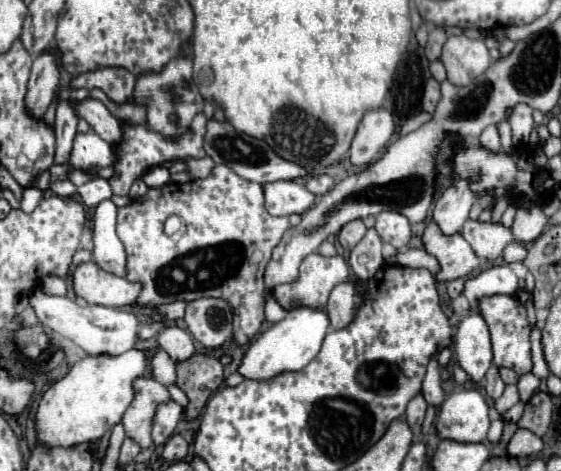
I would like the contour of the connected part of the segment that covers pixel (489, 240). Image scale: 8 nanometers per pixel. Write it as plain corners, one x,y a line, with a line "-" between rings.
466,221
460,235
470,243
472,251
480,259
494,261
502,255
504,247
514,241
510,229
506,229
502,223
478,223
478,221

